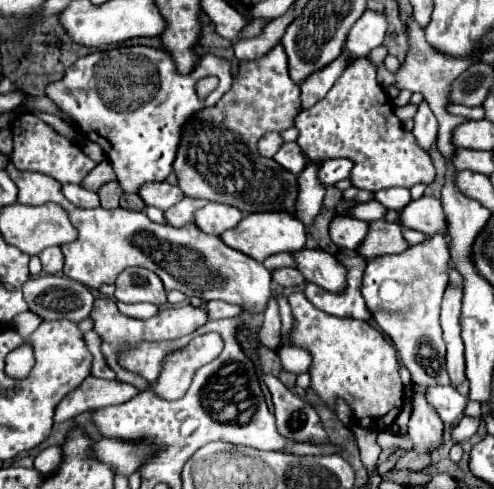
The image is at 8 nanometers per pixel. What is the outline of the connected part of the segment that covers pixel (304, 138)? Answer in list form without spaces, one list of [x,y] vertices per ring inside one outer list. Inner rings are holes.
[[[359,57],[349,65],[319,103],[303,109],[295,119],[295,127],[299,129],[297,143],[311,163],[337,157],[349,157],[355,161],[351,181],[359,189],[409,189],[417,183],[431,185],[435,179],[431,155],[417,145],[411,131],[405,131],[401,121],[393,115],[393,105],[377,83],[375,67],[365,57]]]

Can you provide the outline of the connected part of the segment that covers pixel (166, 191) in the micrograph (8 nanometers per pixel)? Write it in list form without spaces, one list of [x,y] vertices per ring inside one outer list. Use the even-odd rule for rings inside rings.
[[[159,181],[159,183],[147,183],[141,187],[141,199],[147,205],[159,207],[159,209],[167,209],[173,207],[175,203],[179,203],[179,199],[183,199],[183,191],[177,185],[169,185],[167,181]]]

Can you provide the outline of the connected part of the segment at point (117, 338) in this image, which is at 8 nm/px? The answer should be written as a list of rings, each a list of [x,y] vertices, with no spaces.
[[[97,299],[95,305],[93,305],[93,311],[91,311],[91,319],[95,321],[95,331],[101,335],[103,339],[103,353],[105,353],[105,359],[109,363],[109,367],[117,373],[117,379],[123,381],[123,383],[131,383],[135,379],[141,379],[145,381],[141,375],[135,375],[127,369],[123,369],[119,365],[119,353],[123,347],[135,347],[143,341],[173,341],[173,339],[179,339],[179,337],[185,337],[189,333],[193,333],[195,329],[199,329],[201,325],[207,323],[207,313],[203,309],[197,309],[197,307],[191,307],[191,305],[183,305],[183,307],[167,307],[167,309],[159,309],[159,313],[151,319],[133,319],[133,317],[127,317],[123,315],[119,309],[117,309],[117,303],[113,299]]]

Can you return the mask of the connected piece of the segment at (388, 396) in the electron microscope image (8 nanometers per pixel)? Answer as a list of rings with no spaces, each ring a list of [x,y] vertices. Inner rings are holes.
[[[303,291],[291,293],[289,303],[295,315],[293,341],[305,347],[313,357],[309,375],[311,389],[317,393],[319,401],[335,409],[335,397],[341,397],[353,409],[357,425],[373,429],[377,433],[389,429],[405,401],[395,347],[379,329],[371,327],[367,321],[335,319],[313,307]],[[387,419],[389,427],[385,425]]]

